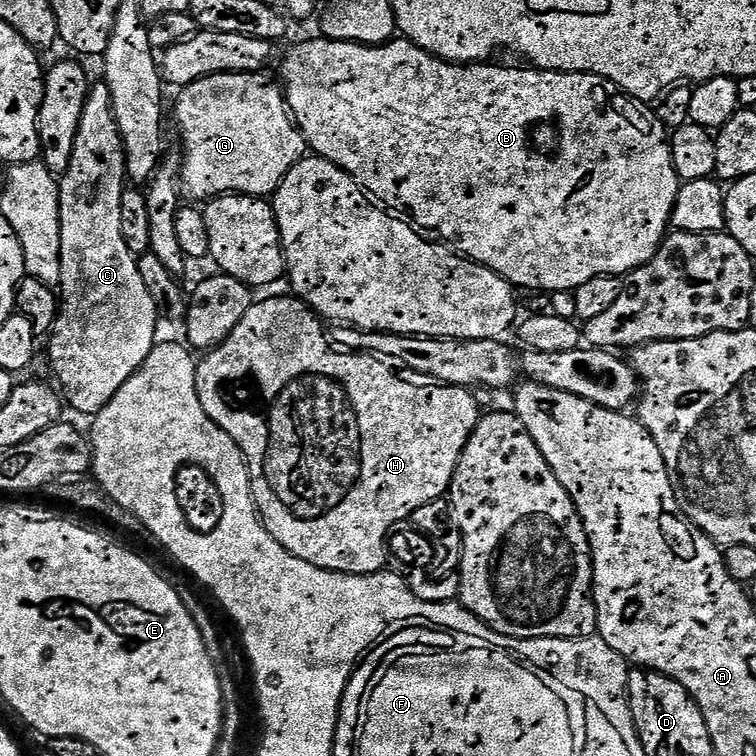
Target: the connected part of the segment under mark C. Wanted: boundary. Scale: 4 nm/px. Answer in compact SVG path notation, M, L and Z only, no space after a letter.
M107 84L91 85L85 109L82 110L81 126L74 142L71 167L59 177L60 186L60 315L56 318L48 344L48 356L56 371L55 383L62 389L63 399L76 412L87 418L95 417L126 386L126 382L146 362L158 343L156 337L156 299L146 290L142 274L138 270L137 253L126 246L122 238L122 194L126 187L128 167L124 142Z

